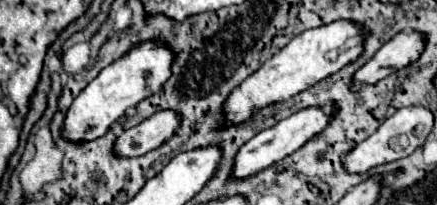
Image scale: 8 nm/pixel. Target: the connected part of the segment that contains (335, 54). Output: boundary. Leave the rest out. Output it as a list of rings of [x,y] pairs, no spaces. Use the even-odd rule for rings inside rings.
[[[335,21],[293,37],[277,55],[273,55],[253,75],[249,75],[249,79],[245,79],[229,93],[223,107],[225,119],[217,129],[241,125],[245,119],[253,117],[253,111],[269,107],[269,103],[281,103],[285,99],[291,99],[293,95],[313,87],[321,79],[337,73],[341,67],[355,61],[363,53],[363,39],[365,35],[361,33],[361,27],[351,21]]]

